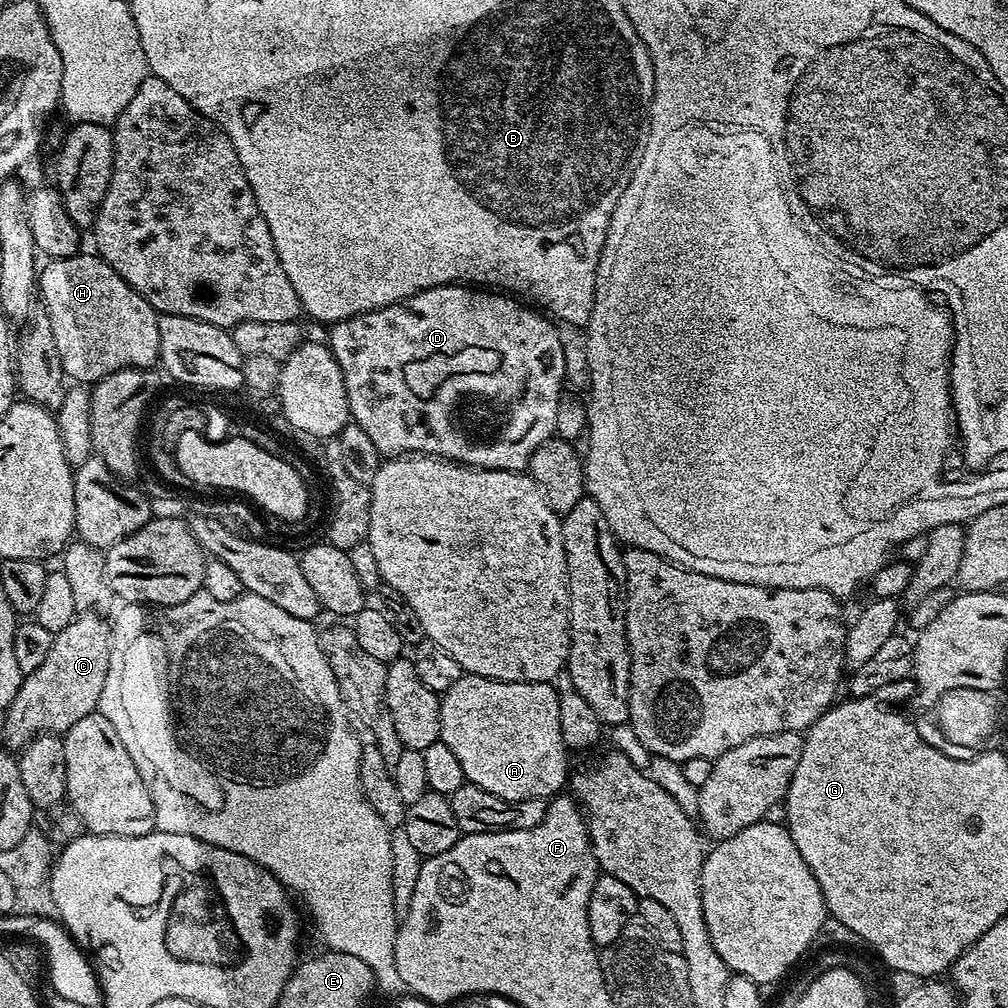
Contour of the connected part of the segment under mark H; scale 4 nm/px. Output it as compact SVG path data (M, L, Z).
M99 255L52 258L38 276L38 290L48 306L47 323L52 325L54 342L69 381L95 385L110 373L124 368L147 369L160 359L160 321L155 308L135 292Z

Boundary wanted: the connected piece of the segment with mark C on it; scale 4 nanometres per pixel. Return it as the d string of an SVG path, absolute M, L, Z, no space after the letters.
M100 614L77 615L70 626L55 633L46 662L25 675L14 702L6 710L8 721L4 724L4 736L8 739L7 747L23 749L45 730L64 734L86 715L97 711L106 686L111 649L110 624Z

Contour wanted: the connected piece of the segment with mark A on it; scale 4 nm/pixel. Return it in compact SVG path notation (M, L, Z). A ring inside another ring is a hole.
M461 674L458 682L440 696L440 739L458 758L467 783L503 800L538 800L565 787L570 776L569 753L559 726L559 696L551 683L506 682L485 676Z

